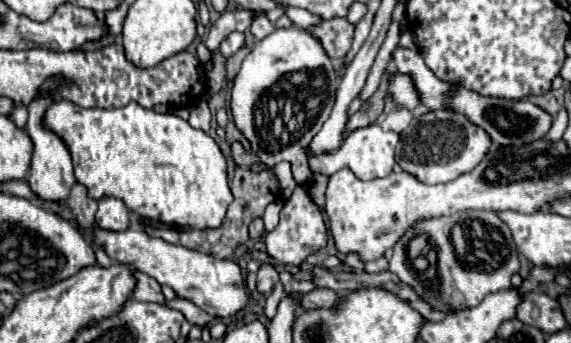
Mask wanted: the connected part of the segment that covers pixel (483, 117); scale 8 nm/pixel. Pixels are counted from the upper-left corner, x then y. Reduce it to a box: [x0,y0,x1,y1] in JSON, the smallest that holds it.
[394,49,554,147]

